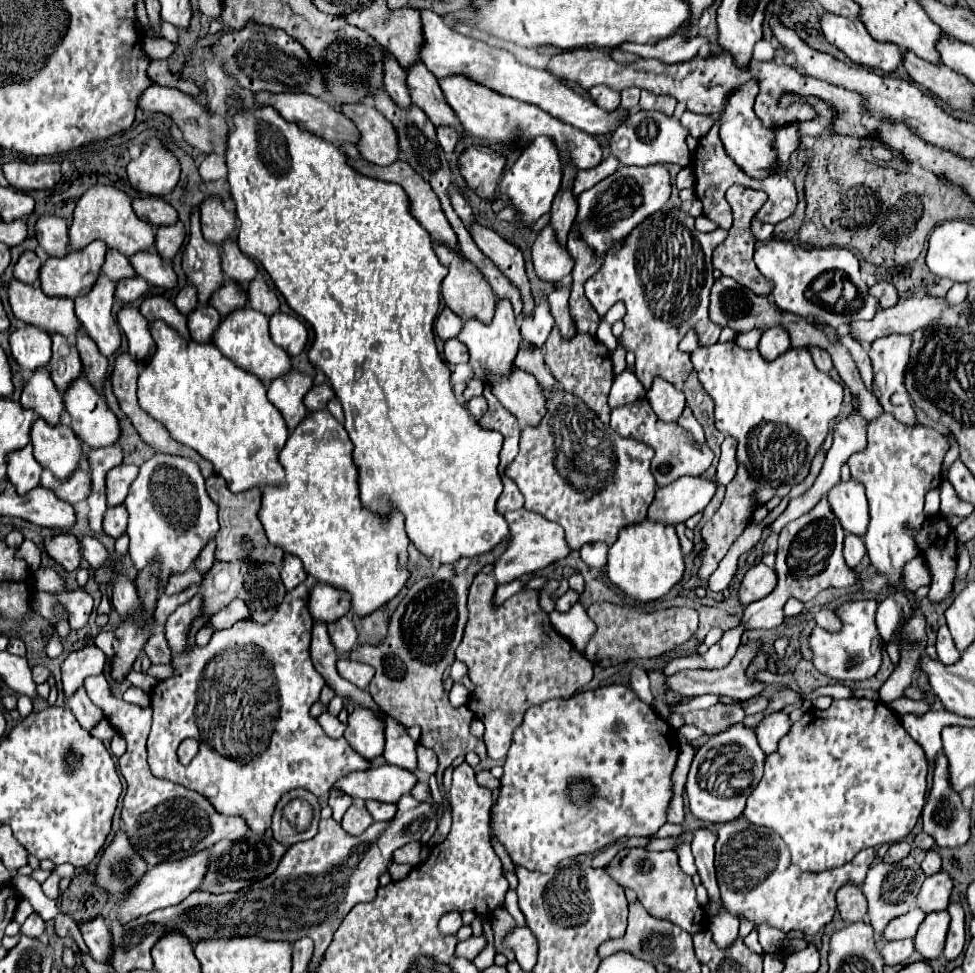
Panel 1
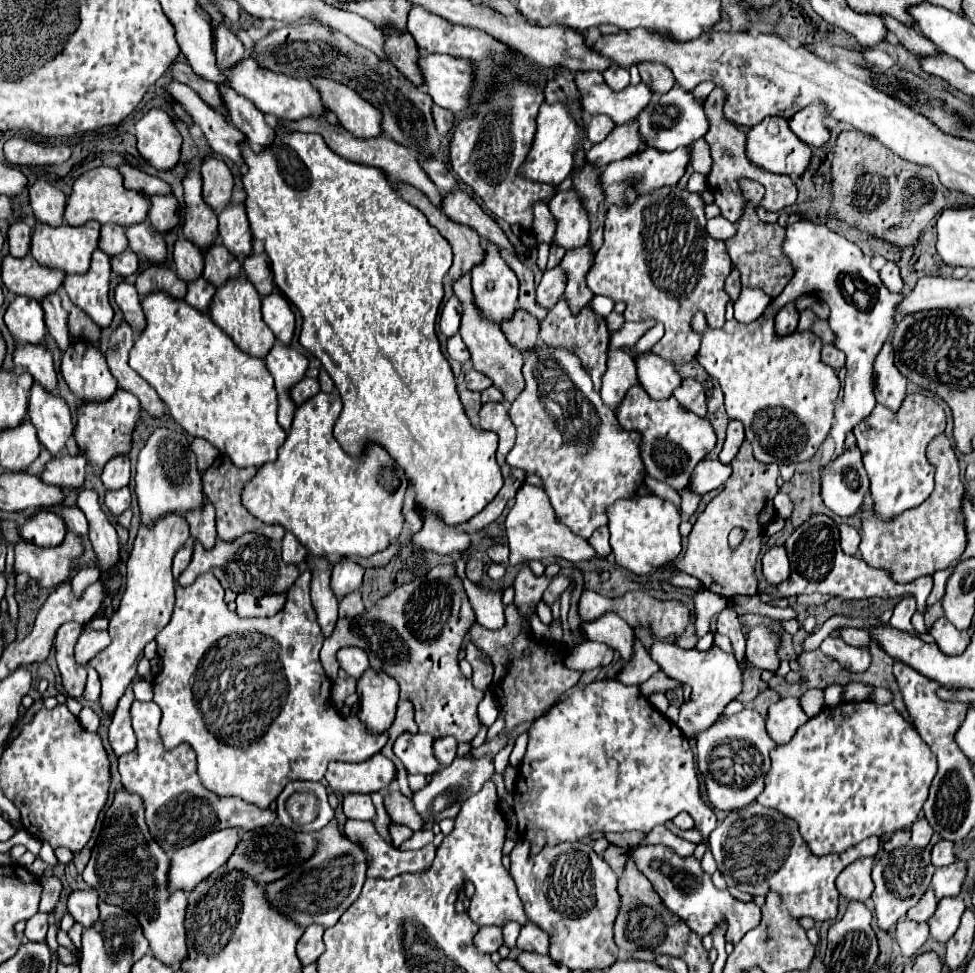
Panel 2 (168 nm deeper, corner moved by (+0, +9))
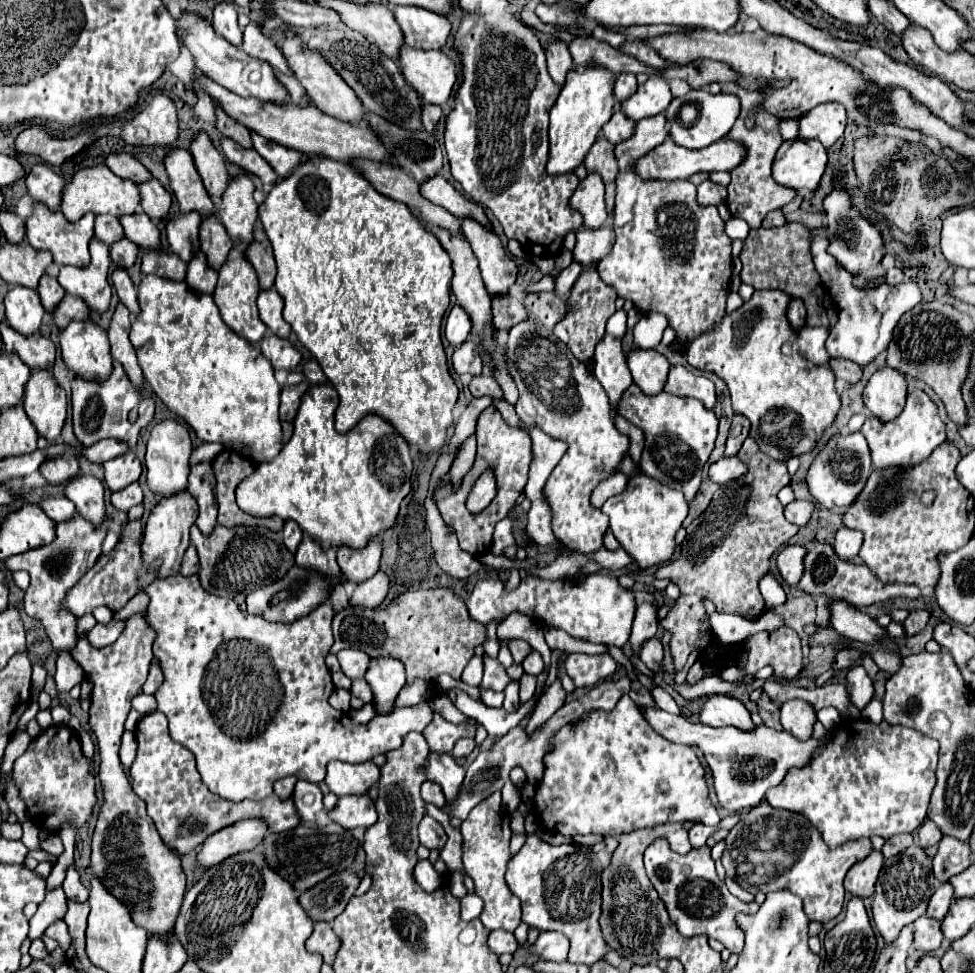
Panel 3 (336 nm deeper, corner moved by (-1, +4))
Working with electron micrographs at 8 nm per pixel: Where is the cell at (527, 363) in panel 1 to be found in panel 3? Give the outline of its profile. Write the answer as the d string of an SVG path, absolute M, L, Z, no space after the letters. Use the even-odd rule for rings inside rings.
M512 291L506 297L494 297L492 315L494 315L494 327L498 331L510 331L510 327L528 321L528 313L522 305L522 293Z

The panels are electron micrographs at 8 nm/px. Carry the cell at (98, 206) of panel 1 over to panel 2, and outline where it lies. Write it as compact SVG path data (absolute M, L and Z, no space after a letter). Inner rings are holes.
M99 166L99 168L87 170L73 182L73 192L67 198L63 218L69 226L81 226L89 220L97 220L99 224L113 222L127 228L131 224L143 222L147 218L147 212L149 212L149 200L145 196L141 196L139 192L129 192L123 186L123 180L115 168Z

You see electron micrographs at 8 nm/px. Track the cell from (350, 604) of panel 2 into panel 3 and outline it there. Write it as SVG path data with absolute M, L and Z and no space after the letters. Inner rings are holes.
M378 571L372 579L356 585L356 589L352 591L352 597L350 597L350 605L352 607L378 607L386 593L388 593L388 577L386 573Z

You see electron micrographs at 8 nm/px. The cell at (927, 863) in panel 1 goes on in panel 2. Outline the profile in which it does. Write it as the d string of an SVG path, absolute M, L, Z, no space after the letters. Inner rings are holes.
M939 840L939 842L933 846L931 856L933 856L933 864L935 864L937 868L949 866L949 864L953 864L953 862L957 860L957 858L955 858L955 852L953 852L953 842L949 842L949 840Z

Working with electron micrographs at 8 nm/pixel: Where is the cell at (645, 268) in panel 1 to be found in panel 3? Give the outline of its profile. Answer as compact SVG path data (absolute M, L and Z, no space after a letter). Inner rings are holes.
M626 167L616 177L616 241L606 261L598 265L598 275L606 285L616 289L618 297L632 301L642 313L666 315L668 325L676 331L676 345L686 351L696 337L714 331L724 319L732 275L732 249L730 239L722 233L722 225L724 221L714 205L702 207L696 201L696 185L690 181L642 181L632 175L632 167Z

